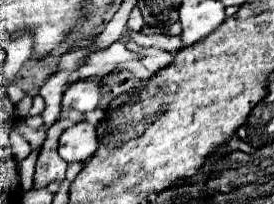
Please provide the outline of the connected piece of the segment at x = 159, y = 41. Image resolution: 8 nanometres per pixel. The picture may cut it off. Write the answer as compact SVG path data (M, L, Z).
M131 32L131 34L125 34L129 38L133 38L139 46L153 46L153 48L161 48L165 52L179 52L183 48L179 36L169 36L169 34L143 34L143 32Z

